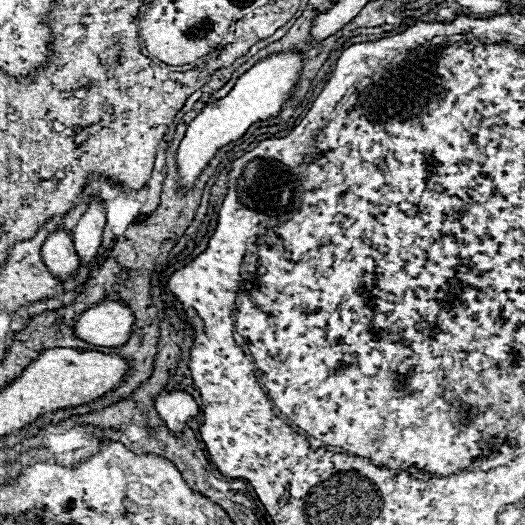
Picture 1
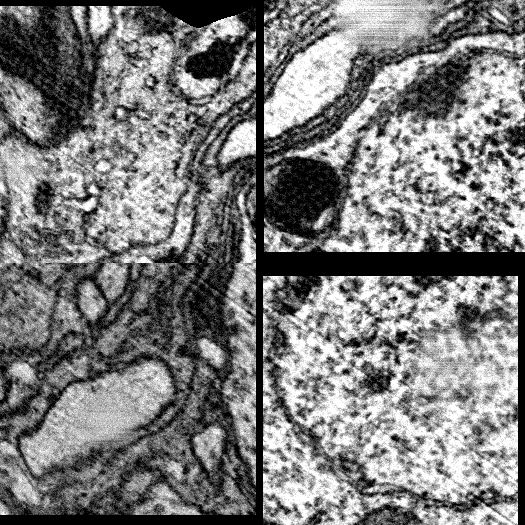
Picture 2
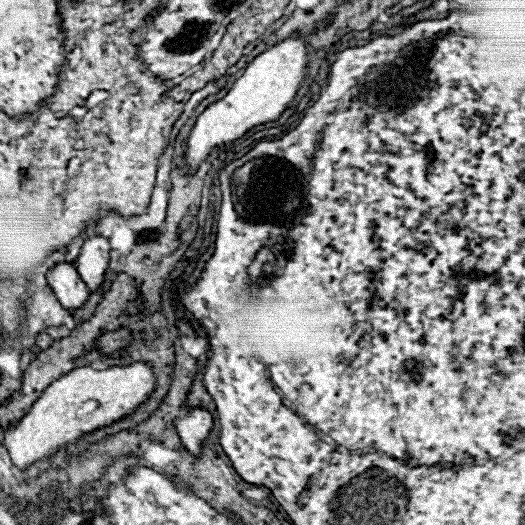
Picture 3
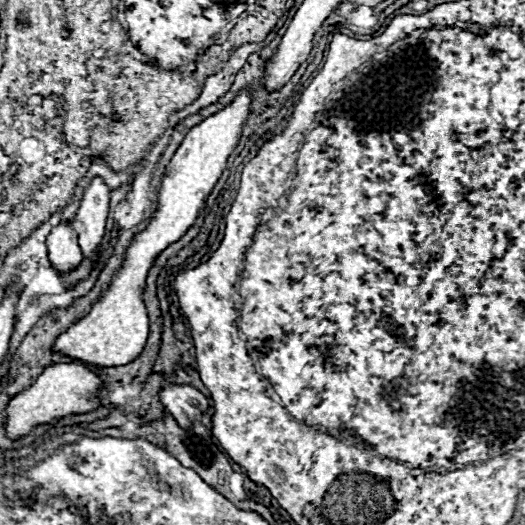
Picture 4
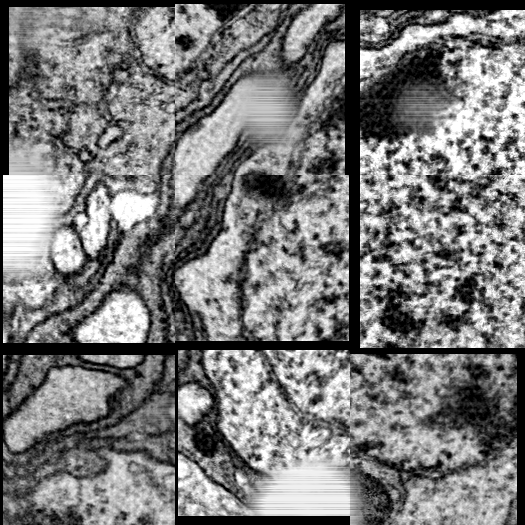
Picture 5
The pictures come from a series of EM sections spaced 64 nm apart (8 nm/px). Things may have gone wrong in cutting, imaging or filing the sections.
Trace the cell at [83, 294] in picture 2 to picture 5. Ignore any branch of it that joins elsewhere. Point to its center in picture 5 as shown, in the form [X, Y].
[69, 256]

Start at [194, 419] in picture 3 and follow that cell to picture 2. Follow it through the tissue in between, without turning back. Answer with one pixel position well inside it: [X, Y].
[210, 445]

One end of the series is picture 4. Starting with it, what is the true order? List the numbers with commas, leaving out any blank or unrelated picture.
4, 5, 1, 3, 2

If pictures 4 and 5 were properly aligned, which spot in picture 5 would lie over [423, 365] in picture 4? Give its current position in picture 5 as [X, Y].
[414, 368]

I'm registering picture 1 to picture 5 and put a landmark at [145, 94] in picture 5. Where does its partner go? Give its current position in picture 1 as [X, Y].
[143, 74]

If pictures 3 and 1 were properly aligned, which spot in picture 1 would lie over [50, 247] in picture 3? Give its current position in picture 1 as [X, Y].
[47, 228]

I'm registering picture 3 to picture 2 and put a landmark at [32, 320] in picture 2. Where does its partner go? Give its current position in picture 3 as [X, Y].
[16, 320]

